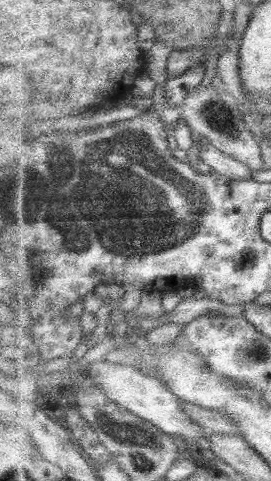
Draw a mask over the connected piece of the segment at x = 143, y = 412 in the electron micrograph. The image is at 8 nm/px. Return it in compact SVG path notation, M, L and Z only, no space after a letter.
M105 359L92 363L91 367L89 367L89 376L97 382L98 386L101 386L101 389L111 399L114 399L122 407L121 409L129 410L133 415L152 423L166 434L175 436L179 441L190 441L190 445L185 445L186 447L192 447L192 449L198 449L198 451L208 450L208 448L205 448L206 445L209 445L208 437L206 437L208 433L185 413L183 408L186 401L178 398L178 395L174 394L170 387L158 376L143 374L135 365L110 363Z

